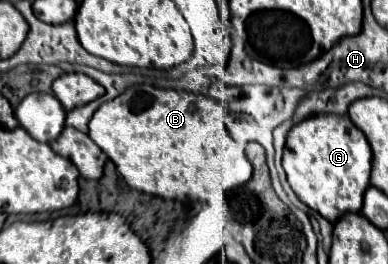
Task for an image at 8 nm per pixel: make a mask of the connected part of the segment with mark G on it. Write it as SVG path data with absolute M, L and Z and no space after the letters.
M319 113L293 125L287 133L283 169L291 189L307 207L329 221L337 221L343 213L361 209L363 191L369 187L371 149L347 115Z

